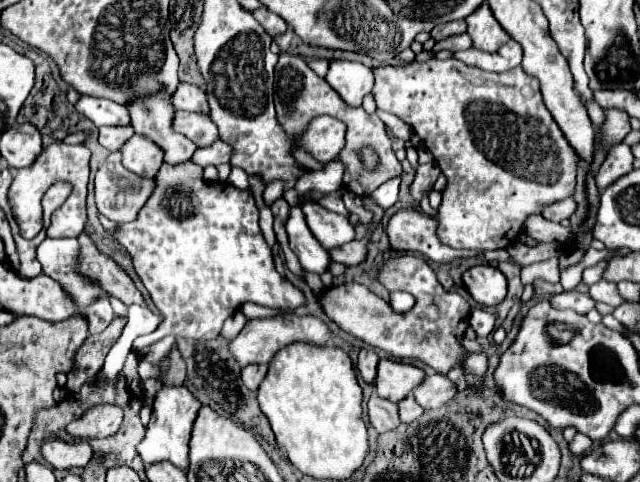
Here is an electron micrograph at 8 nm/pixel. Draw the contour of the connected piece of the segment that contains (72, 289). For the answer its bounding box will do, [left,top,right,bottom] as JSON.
[38,239,110,317]

